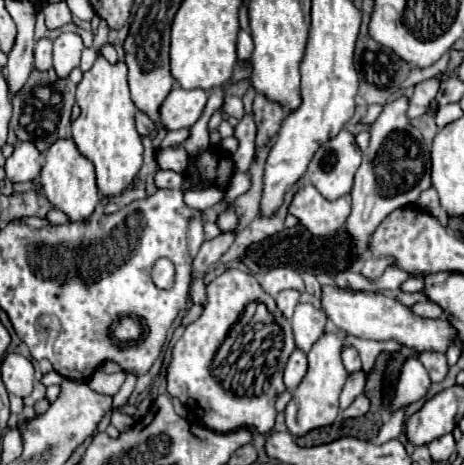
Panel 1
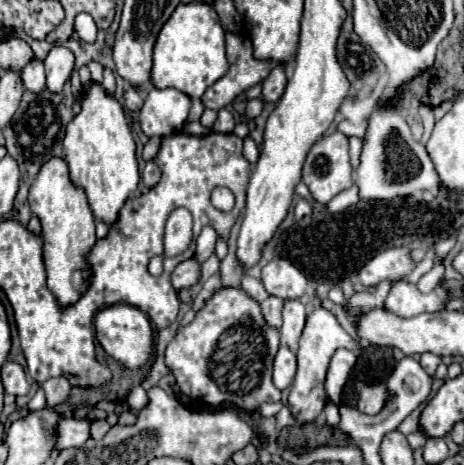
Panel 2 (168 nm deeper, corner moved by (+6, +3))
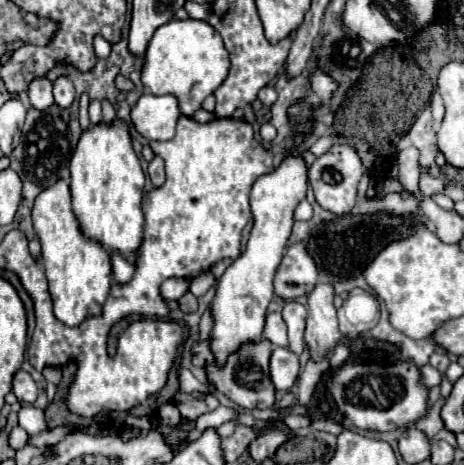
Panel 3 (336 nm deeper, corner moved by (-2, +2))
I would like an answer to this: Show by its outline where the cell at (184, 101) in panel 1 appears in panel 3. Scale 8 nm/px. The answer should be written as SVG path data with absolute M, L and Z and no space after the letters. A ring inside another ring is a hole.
M144 93L130 111L130 119L136 131L148 141L172 139L178 117L180 117L180 109L176 105L176 97L172 95L156 97L156 95Z

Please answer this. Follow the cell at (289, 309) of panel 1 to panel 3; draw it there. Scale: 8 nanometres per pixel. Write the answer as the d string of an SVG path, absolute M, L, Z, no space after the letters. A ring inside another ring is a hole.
M268 313L266 315L266 325L264 325L264 339L268 339L272 345L278 347L288 347L288 335L286 335L286 325L280 313Z

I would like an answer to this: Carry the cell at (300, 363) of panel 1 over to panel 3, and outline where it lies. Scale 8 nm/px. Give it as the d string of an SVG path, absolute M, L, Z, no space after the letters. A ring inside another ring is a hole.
M274 347L270 355L270 379L276 389L288 391L296 379L298 379L300 363L298 355L294 355L290 349L284 347Z

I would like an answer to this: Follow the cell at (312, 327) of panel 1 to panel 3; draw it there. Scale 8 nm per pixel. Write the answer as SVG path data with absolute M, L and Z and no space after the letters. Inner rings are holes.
M288 301L284 305L282 317L288 325L288 339L290 351L300 355L304 351L304 321L306 321L306 307L298 301Z

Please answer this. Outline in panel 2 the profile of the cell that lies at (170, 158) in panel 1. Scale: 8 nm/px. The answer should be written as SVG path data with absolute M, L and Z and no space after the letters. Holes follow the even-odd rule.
M152 136L152 138L146 142L146 146L144 146L142 158L144 158L144 160L154 160L154 158L158 156L160 144L162 144L162 138L158 138L158 136Z

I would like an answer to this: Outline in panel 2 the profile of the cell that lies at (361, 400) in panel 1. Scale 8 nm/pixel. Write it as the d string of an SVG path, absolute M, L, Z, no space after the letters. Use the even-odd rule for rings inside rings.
M380 384L380 386L364 386L360 390L360 398L356 402L356 408L364 414L376 414L380 412L380 408L384 406L384 402L388 400L388 394L386 394L386 386Z

